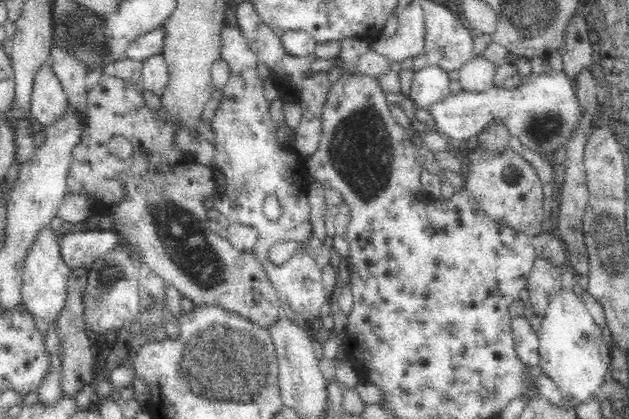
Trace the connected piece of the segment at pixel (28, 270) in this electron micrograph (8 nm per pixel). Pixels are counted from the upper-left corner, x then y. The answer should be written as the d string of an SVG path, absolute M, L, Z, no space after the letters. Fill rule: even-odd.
M51 225L35 231L33 241L29 243L29 249L23 259L23 307L31 314L43 319L55 319L58 317L63 301L66 298L66 282L70 275L70 267L65 263L61 253L61 237L57 231L53 231Z

